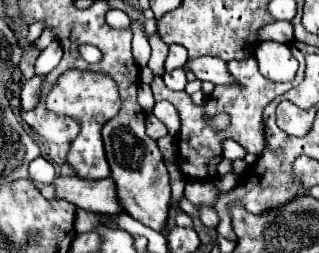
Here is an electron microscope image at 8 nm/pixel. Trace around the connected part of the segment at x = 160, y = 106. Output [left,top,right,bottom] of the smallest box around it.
[153,102,179,136]

